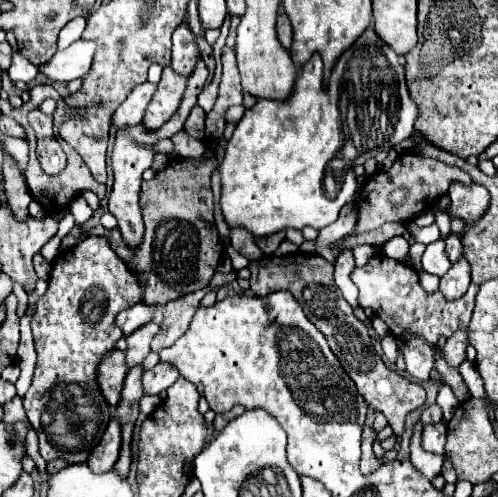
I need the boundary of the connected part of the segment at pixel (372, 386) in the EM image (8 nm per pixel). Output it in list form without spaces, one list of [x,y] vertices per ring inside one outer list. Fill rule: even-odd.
[[[290,254],[290,256],[268,256],[260,262],[250,262],[250,290],[256,296],[266,296],[276,290],[290,290],[296,300],[300,300],[310,322],[326,336],[330,350],[340,360],[342,368],[356,382],[358,392],[364,400],[380,410],[394,434],[400,436],[404,432],[404,418],[413,410],[421,407],[426,399],[426,392],[420,384],[408,382],[404,376],[390,370],[382,358],[376,354],[372,346],[370,332],[364,322],[354,316],[352,306],[342,298],[342,292],[334,284],[334,266],[316,254]]]

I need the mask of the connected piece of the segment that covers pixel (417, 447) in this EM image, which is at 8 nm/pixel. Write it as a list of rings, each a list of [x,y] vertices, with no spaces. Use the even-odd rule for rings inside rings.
[[[418,420],[413,426],[412,440],[410,440],[410,460],[426,478],[434,478],[442,472],[444,458],[440,454],[432,454],[422,448],[422,431],[423,425]]]

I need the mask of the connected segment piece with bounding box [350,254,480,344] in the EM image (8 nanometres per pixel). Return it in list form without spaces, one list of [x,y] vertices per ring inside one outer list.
[[[375,254],[365,266],[356,267],[350,278],[360,290],[358,300],[360,300],[362,308],[368,308],[376,316],[380,316],[388,324],[388,328],[394,336],[418,334],[424,340],[428,340],[430,344],[436,344],[440,334],[452,336],[454,332],[468,328],[472,308],[474,308],[474,296],[480,290],[478,284],[472,284],[470,290],[460,300],[446,300],[440,292],[428,294],[420,286],[418,272],[412,266],[390,260],[382,254]]]

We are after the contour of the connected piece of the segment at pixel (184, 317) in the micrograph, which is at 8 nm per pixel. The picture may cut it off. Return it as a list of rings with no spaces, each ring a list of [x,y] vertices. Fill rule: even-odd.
[[[204,288],[202,292],[194,292],[190,296],[182,296],[178,300],[170,300],[170,304],[164,306],[164,320],[160,324],[160,332],[154,336],[150,348],[152,352],[160,352],[162,348],[172,346],[190,326],[190,320],[200,306],[200,300],[208,294],[210,288]]]

